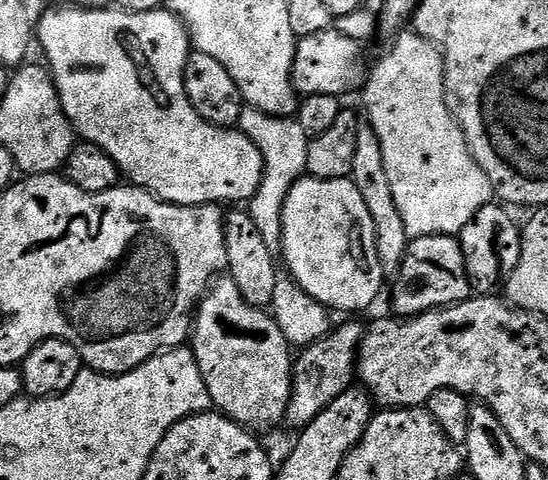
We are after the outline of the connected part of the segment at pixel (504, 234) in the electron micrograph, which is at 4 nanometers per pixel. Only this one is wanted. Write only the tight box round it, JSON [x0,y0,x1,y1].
[460,203,522,296]

